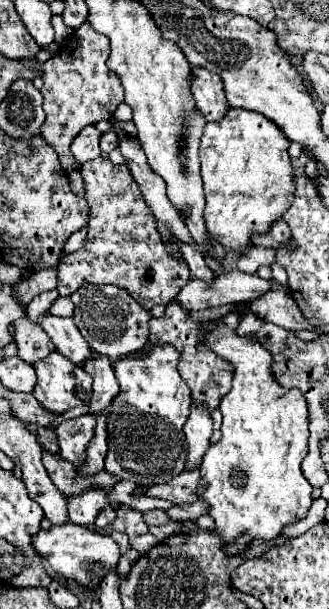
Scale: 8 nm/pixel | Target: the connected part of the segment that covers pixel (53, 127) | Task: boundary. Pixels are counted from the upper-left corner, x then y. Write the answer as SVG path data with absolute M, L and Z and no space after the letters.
M85 22L73 32L71 42L65 44L59 50L59 54L55 54L51 60L47 62L39 62L35 58L21 60L23 66L35 68L43 78L41 94L43 94L45 122L41 126L41 136L59 154L59 162L67 172L79 166L77 160L69 154L71 140L77 136L77 132L89 124L97 124L99 120L111 120L115 108L123 102L121 80L105 64L107 58L109 58L109 48L105 44L105 38L95 32L89 26L89 22Z

